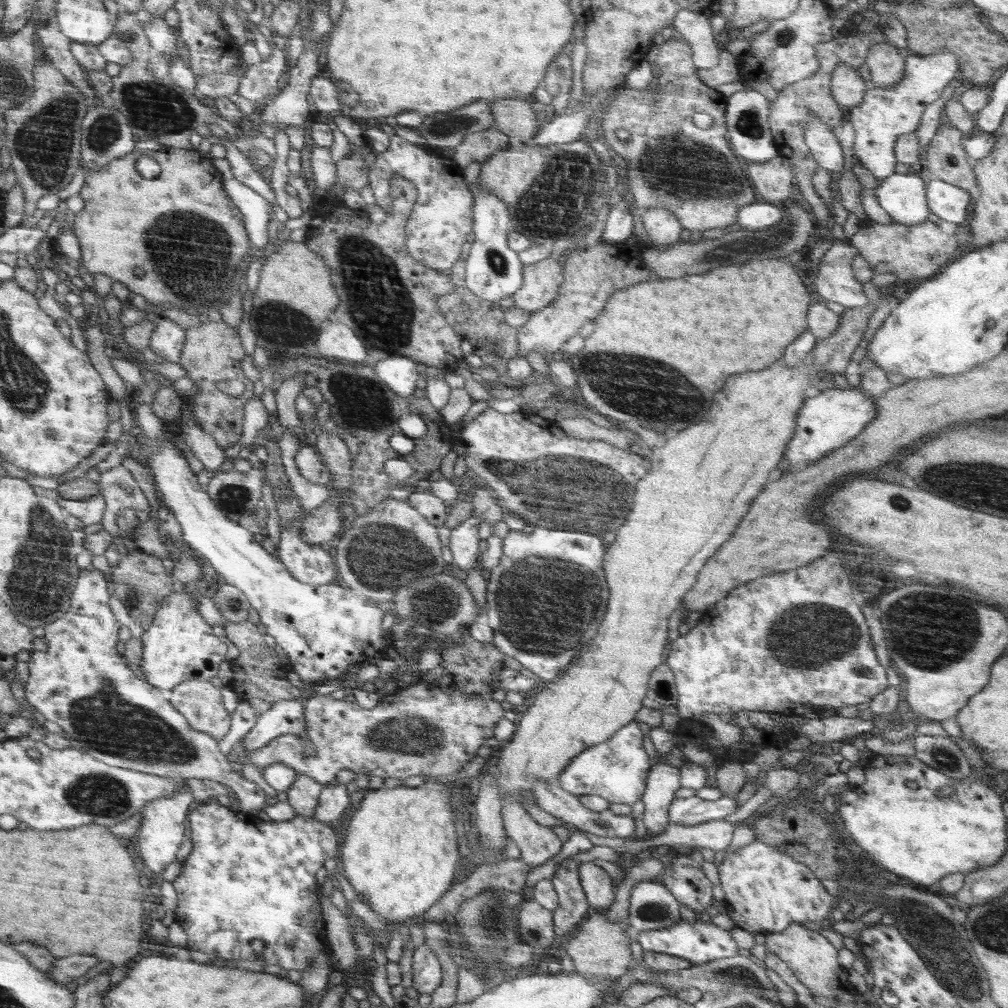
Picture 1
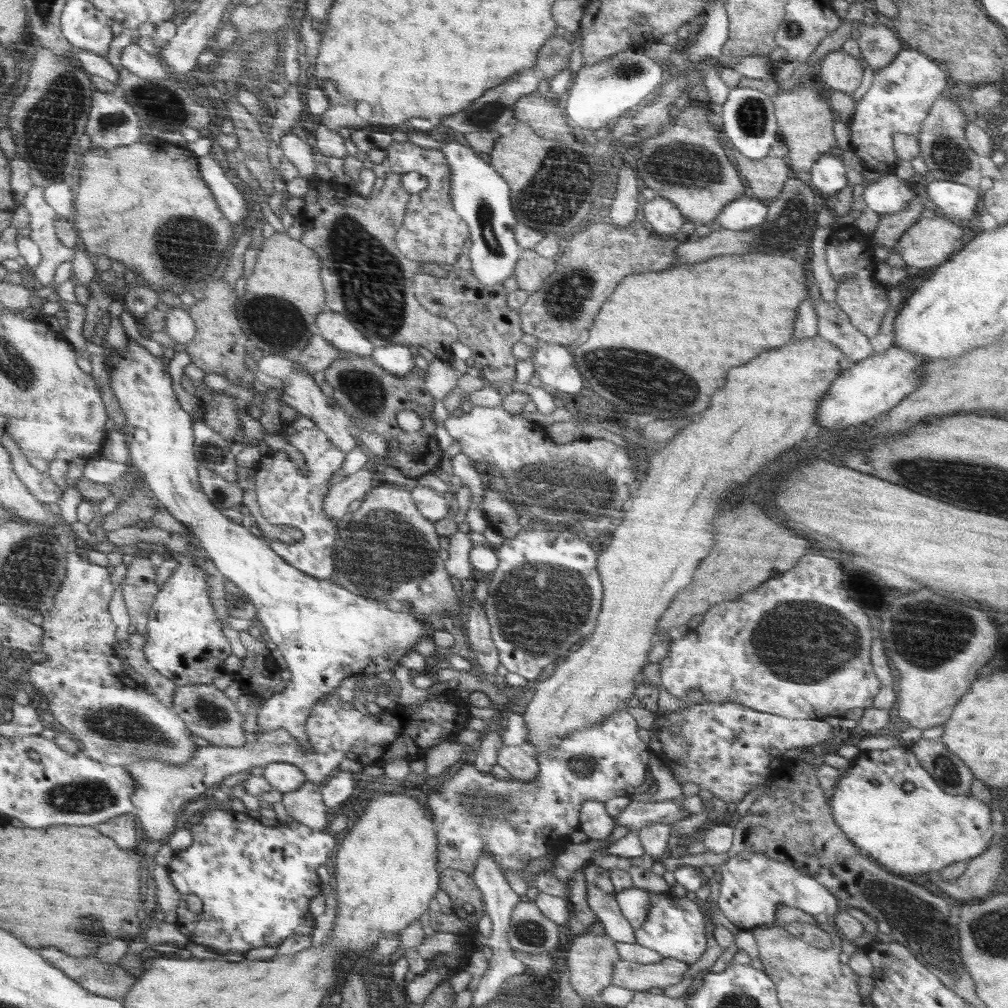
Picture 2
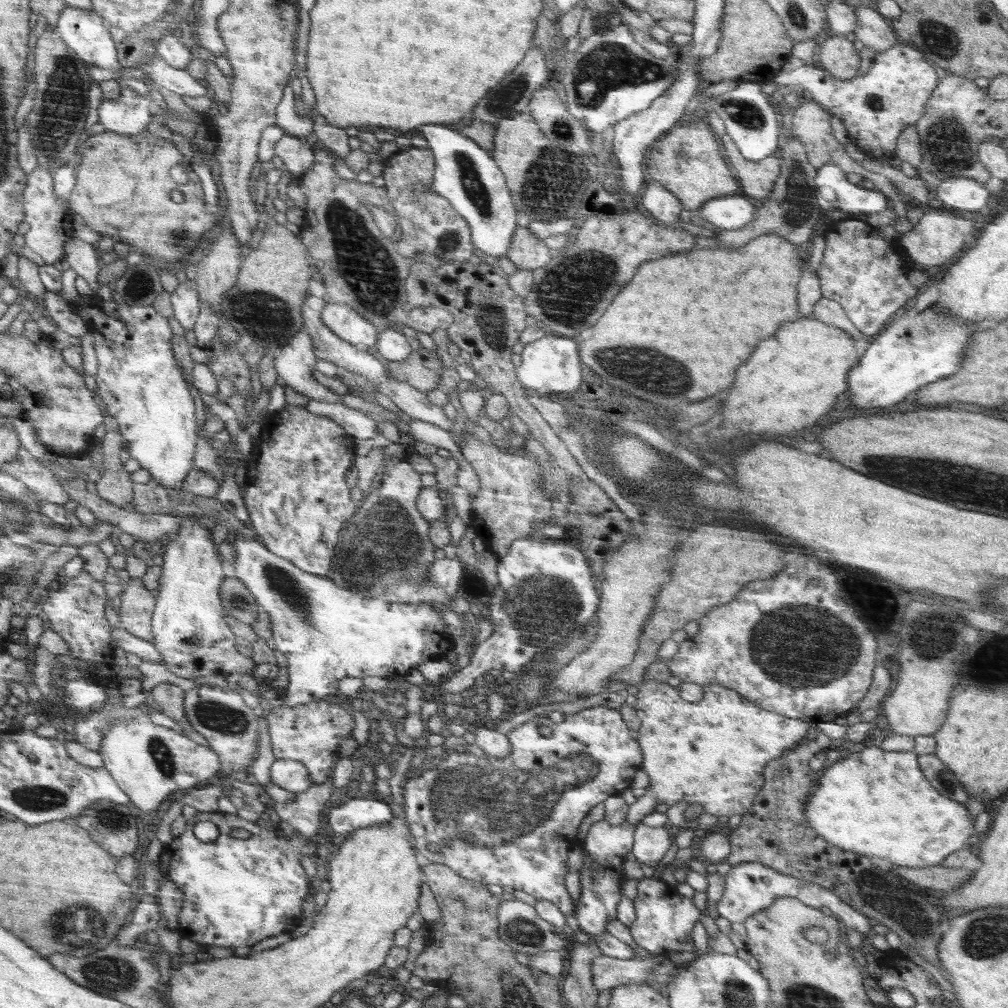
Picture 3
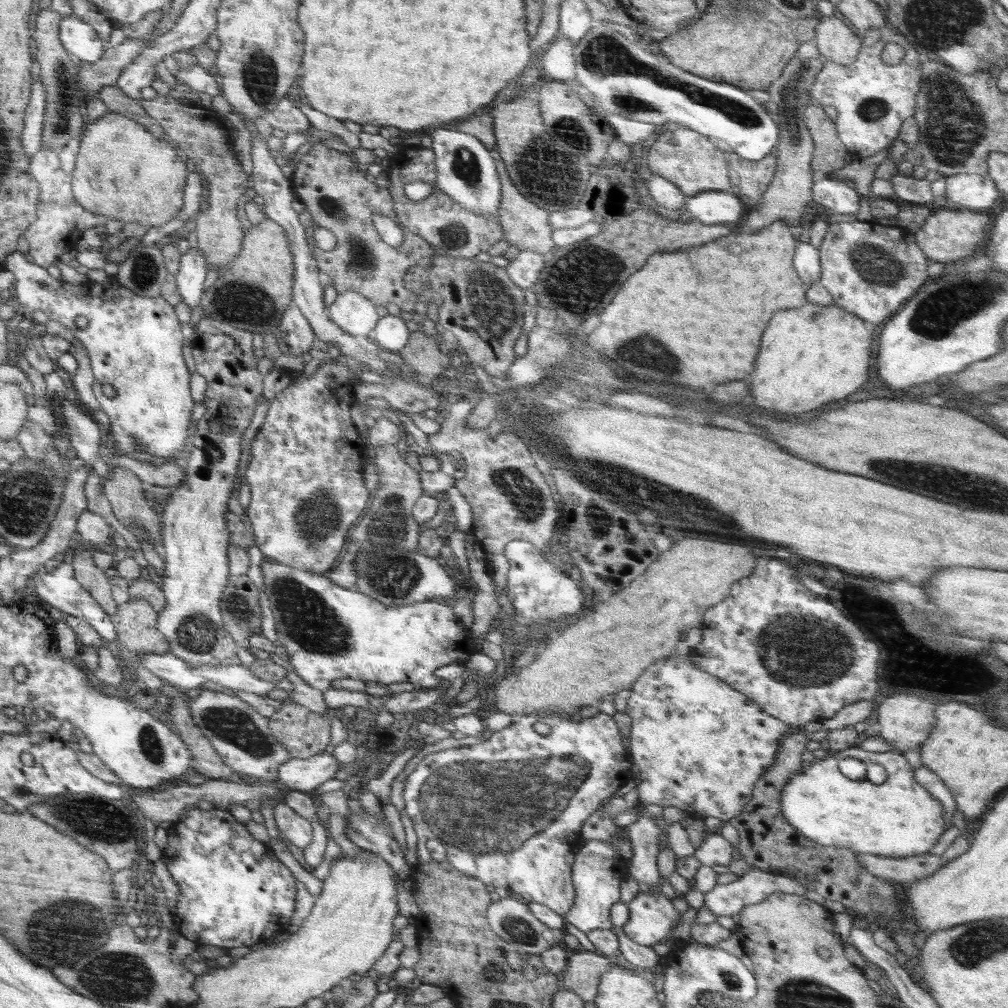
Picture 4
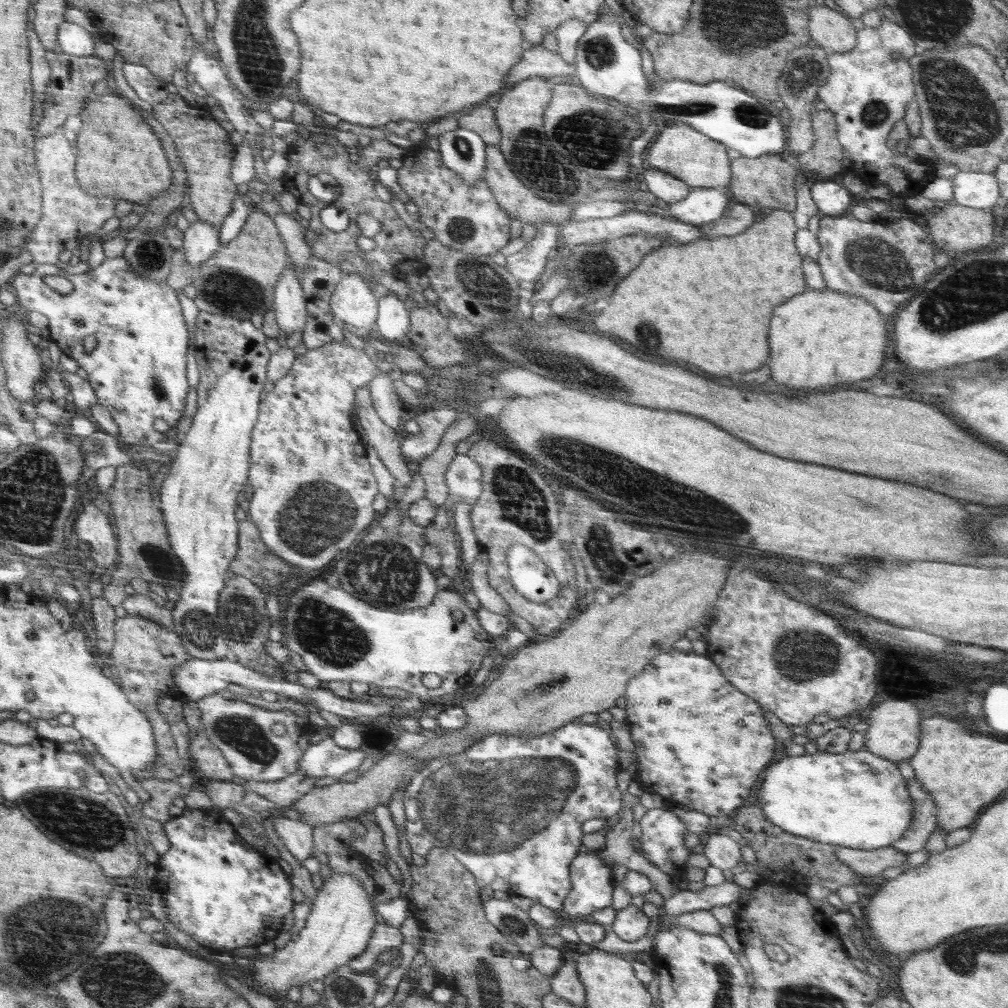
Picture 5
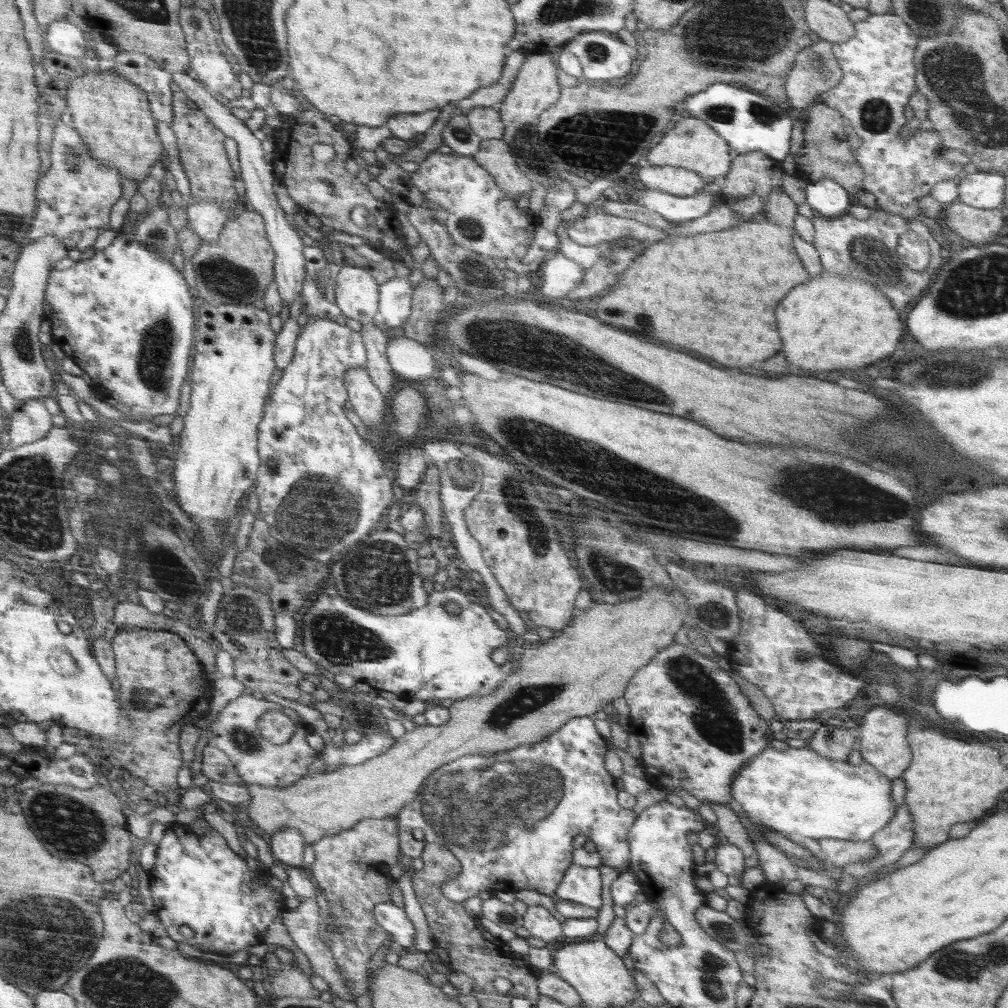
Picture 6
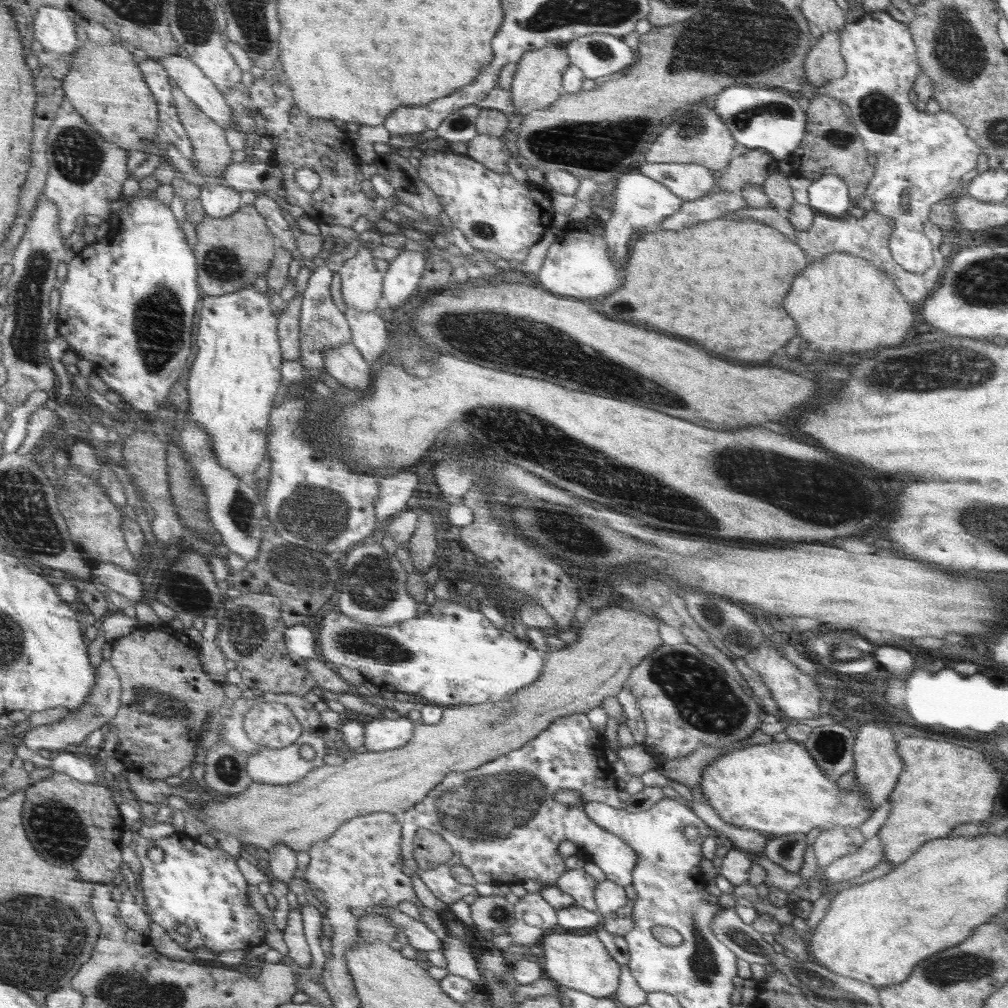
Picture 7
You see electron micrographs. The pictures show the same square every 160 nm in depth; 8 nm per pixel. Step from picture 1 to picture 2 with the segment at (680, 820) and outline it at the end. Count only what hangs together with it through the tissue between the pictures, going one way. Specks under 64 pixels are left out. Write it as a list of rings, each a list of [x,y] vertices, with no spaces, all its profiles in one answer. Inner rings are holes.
[[[528,742],[516,746],[503,745],[498,749],[496,762],[507,770],[512,778],[531,782],[537,778],[539,770],[538,762],[533,757],[532,747]],[[672,799],[662,802],[634,802],[630,800],[629,805],[613,816],[614,826],[625,826],[637,832],[640,828],[663,823],[672,825],[683,818],[688,818],[690,813],[682,806],[682,799]]]

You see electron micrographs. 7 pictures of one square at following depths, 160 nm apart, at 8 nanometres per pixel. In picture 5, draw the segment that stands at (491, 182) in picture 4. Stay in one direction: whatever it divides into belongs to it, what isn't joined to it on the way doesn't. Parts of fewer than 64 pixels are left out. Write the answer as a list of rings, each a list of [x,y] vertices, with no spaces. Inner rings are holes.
[[[457,127],[456,130],[445,132],[437,137],[439,142],[439,152],[442,156],[442,161],[454,172],[460,173],[461,180],[465,182],[475,182],[479,178],[483,179],[485,174],[485,164],[488,162],[488,155],[485,150],[488,146],[479,133],[471,131],[467,128]]]

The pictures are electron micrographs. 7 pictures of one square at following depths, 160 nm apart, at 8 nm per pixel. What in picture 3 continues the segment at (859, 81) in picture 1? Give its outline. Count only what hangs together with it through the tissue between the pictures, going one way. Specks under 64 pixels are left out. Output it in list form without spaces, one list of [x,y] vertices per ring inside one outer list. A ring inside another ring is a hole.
[[[836,35],[828,37],[820,47],[820,66],[840,80],[854,78],[860,66],[860,55],[851,37]]]

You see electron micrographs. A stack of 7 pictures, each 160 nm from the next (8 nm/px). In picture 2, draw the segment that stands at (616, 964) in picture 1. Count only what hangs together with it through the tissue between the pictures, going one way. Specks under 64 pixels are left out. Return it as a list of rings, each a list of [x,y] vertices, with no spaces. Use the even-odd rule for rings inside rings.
[[[591,931],[577,935],[567,952],[566,970],[569,971],[570,984],[581,998],[587,1003],[595,1000],[598,994],[613,980],[613,971],[621,955],[617,951],[616,941],[608,935],[596,935]]]

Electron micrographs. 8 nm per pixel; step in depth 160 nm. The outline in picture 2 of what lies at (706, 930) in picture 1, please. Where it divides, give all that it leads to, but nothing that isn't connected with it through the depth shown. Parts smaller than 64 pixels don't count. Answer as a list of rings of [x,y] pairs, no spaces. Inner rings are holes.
[[[649,891],[649,913],[644,924],[635,930],[636,943],[655,950],[665,958],[692,964],[706,952],[706,921],[697,901],[676,897],[671,891]]]

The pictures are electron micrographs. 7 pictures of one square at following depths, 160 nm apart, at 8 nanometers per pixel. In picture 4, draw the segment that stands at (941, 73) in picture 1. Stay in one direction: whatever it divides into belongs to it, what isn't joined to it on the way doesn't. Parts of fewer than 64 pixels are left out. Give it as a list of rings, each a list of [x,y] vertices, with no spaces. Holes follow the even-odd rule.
[[[887,30],[882,38],[872,47],[861,47],[857,59],[852,64],[838,64],[827,60],[820,72],[816,73],[814,82],[809,90],[813,103],[819,106],[834,106],[838,117],[835,122],[839,139],[844,143],[848,153],[853,158],[866,158],[878,154],[884,148],[889,148],[899,135],[902,123],[915,113],[916,95],[922,84],[921,62],[918,51],[911,45],[905,36],[898,32],[892,34]],[[886,44],[900,44],[904,48],[904,57],[898,64],[888,65],[882,61],[880,54]]]

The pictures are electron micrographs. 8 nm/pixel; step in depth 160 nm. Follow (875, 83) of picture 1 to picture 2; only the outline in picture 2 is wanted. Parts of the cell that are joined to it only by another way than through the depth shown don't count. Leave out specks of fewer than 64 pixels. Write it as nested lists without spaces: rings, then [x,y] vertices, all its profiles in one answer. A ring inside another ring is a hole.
[[[880,22],[874,26],[860,28],[854,42],[856,44],[855,52],[862,56],[864,64],[873,71],[890,64],[905,47],[890,25]]]

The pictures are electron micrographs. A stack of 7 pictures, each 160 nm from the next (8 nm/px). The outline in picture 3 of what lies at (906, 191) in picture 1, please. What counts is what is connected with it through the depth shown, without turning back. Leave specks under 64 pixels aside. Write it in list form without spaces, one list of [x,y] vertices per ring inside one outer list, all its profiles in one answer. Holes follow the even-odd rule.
[[[824,164],[814,179],[815,197],[823,213],[836,216],[870,215],[891,207],[884,193],[850,183],[837,164]]]

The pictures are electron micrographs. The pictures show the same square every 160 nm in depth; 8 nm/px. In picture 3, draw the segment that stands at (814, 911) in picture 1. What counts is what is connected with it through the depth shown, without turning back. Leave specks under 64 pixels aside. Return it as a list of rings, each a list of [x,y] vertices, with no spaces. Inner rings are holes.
[[[743,862],[733,866],[725,874],[725,889],[720,900],[717,902],[717,914],[727,918],[731,923],[742,924],[749,916],[768,908],[777,898],[794,897],[801,900],[806,906],[812,908],[826,908],[836,916],[843,926],[847,926],[864,934],[864,939],[870,934],[871,926],[865,914],[852,910],[844,904],[834,892],[827,888],[819,887],[817,884],[807,880],[797,879],[793,876],[775,871],[759,862]]]

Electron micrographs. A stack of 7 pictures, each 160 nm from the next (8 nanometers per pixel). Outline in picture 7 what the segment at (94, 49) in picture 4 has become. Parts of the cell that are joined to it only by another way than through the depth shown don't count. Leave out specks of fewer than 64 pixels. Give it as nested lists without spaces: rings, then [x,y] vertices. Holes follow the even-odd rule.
[[[45,6],[34,12],[33,38],[38,40],[46,50],[64,54],[74,52],[81,46],[75,31],[75,23],[54,6]]]

